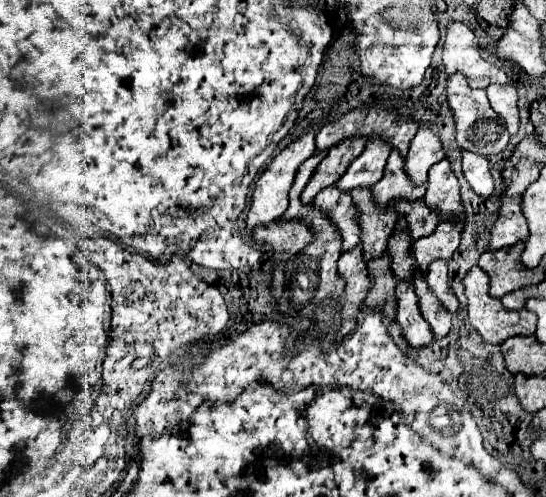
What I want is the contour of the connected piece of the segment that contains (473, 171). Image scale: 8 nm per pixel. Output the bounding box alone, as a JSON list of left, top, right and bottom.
[462,151,494,199]

